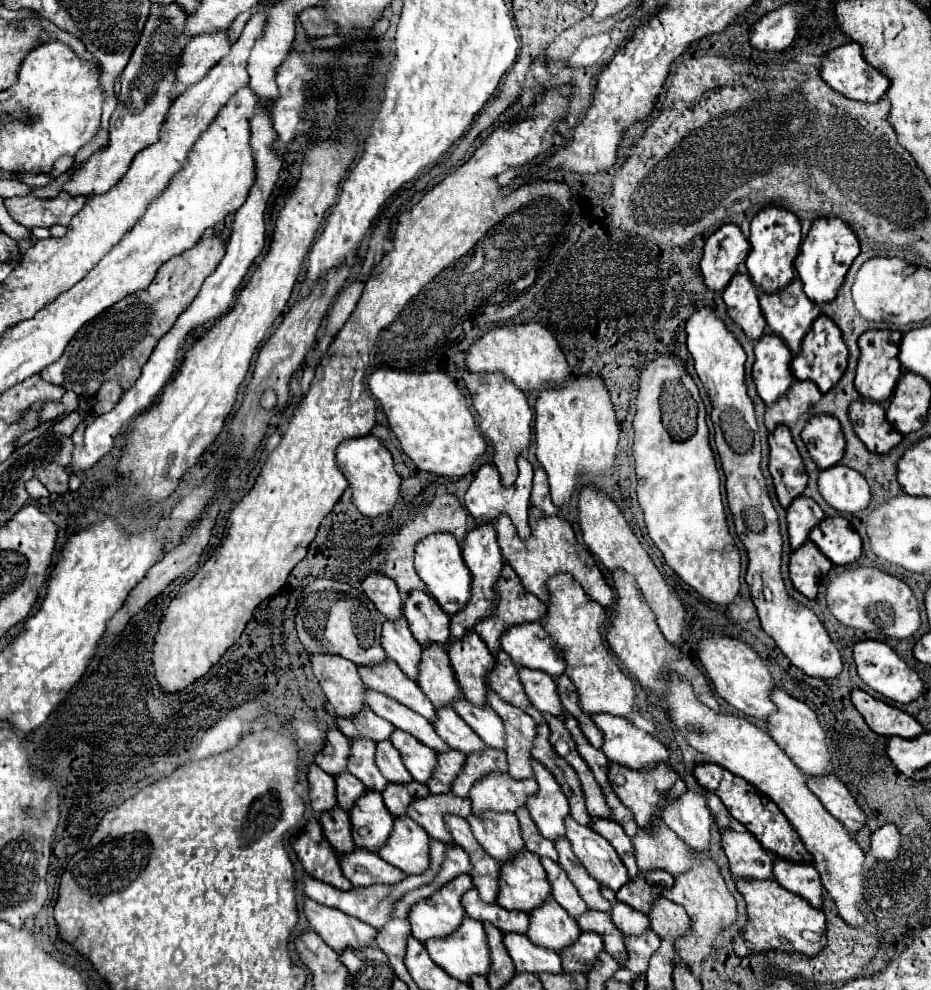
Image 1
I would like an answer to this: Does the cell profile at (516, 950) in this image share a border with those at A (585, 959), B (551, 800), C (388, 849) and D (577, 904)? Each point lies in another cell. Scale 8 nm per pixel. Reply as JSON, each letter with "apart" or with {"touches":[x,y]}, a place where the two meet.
{"A":{"touches":[561,962]},"B":"apart","C":"apart","D":"apart"}

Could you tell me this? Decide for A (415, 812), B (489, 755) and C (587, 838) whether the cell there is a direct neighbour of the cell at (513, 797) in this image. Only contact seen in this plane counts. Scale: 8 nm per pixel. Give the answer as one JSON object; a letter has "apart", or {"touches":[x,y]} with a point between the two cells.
{"A":{"touches":[471,804]},"B":{"touches":[484,777]},"C":"apart"}

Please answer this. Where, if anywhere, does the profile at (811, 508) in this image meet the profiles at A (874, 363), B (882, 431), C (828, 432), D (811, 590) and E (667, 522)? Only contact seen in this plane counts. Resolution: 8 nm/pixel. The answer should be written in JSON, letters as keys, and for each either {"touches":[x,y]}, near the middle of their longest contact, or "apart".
{"A":"apart","B":"apart","C":"apart","D":{"touches":[801,546]},"E":"apart"}

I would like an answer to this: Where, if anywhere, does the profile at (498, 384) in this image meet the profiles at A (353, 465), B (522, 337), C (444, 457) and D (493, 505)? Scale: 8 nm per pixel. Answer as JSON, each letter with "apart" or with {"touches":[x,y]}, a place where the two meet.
{"A":"apart","B":{"touches":[503,375]},"C":{"touches":[477,421]},"D":{"touches":[500,477]}}

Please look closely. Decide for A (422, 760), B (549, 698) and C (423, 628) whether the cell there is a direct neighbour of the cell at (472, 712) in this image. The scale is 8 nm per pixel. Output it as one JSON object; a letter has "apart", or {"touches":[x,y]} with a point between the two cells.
{"A":"apart","B":"apart","C":"apart"}

